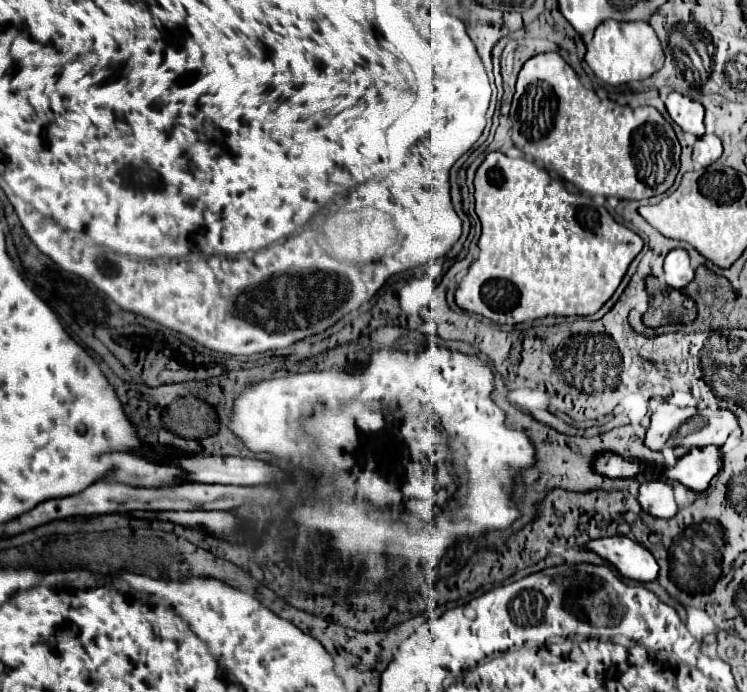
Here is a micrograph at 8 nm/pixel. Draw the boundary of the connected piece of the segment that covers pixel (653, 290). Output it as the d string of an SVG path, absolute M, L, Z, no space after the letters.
M647 276L647 290L651 300L649 300L649 310L643 316L645 326L657 328L675 322L685 324L687 320L695 318L695 308L693 304L689 304L691 300L683 292L669 288L655 276Z

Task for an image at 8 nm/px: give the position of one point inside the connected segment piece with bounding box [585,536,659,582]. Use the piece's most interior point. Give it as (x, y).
(633, 561)

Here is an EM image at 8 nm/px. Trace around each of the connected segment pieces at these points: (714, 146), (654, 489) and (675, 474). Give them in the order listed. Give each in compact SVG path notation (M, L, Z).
M705 134L705 136L697 138L697 142L693 146L693 160L699 162L701 166L713 164L717 158L721 158L721 154L723 154L721 140L713 134Z
M649 480L641 484L639 504L647 514L657 518L673 518L673 514L677 514L673 490L667 482L661 480Z
M705 446L705 448L693 448L689 454L679 458L675 468L661 470L665 480L679 480L691 490L705 490L711 482L711 478L721 470L723 456L717 446Z

